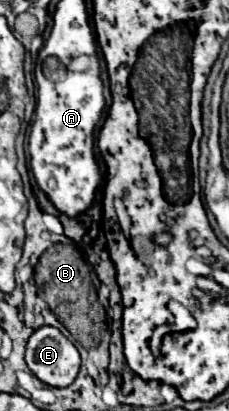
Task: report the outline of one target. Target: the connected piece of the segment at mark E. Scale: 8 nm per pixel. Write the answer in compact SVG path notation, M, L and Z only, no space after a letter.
M54 326L38 328L26 344L28 368L48 386L70 386L80 370L76 346Z

